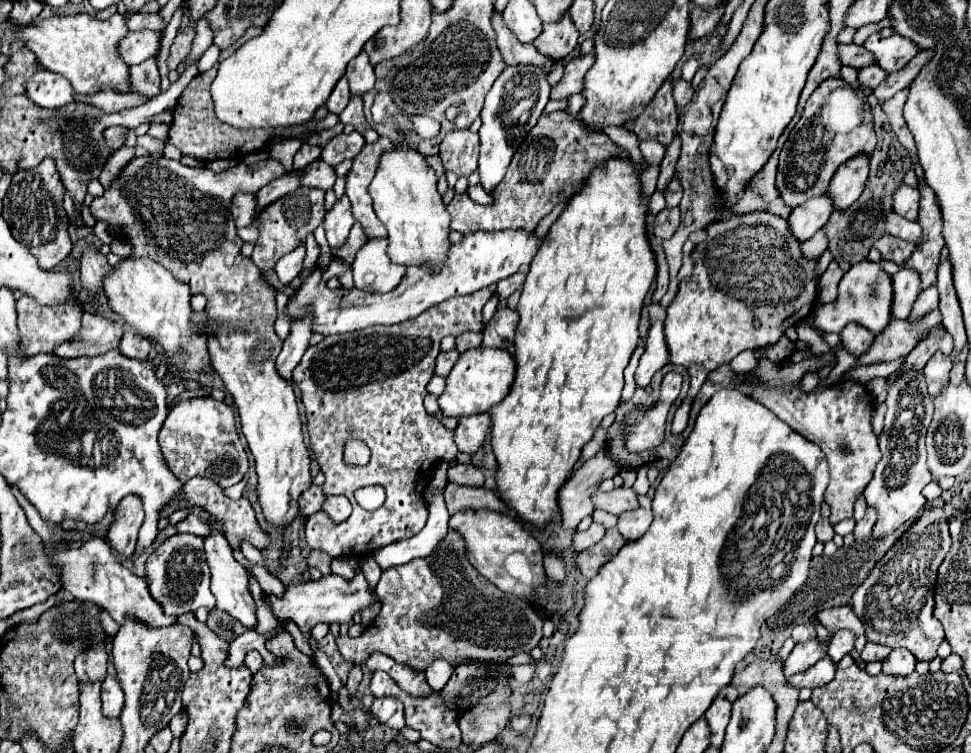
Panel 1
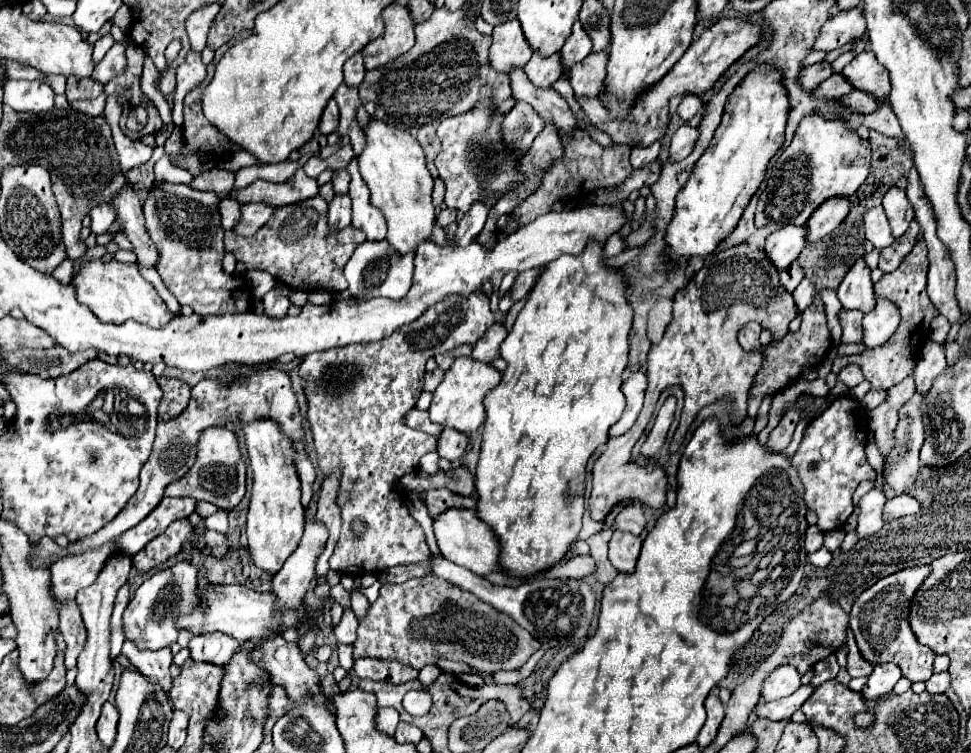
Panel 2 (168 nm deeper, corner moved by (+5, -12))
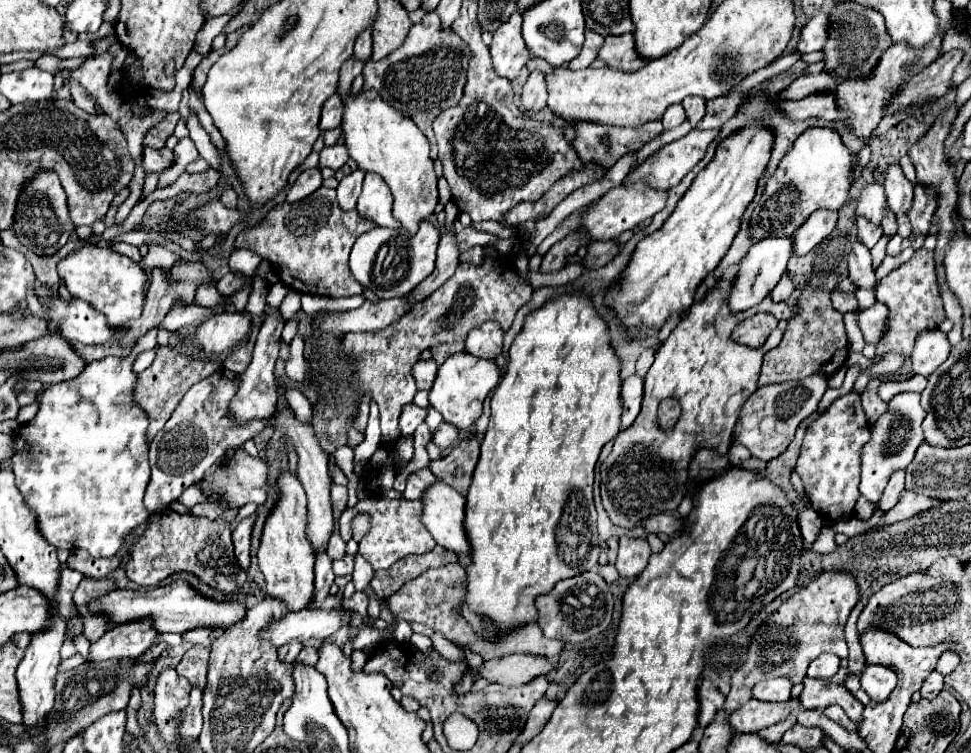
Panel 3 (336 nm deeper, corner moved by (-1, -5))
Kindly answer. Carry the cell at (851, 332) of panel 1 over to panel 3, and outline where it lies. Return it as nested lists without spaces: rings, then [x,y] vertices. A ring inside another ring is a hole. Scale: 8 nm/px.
[[[838,289],[832,291],[832,305],[840,313],[848,313],[848,311],[858,309],[858,301],[856,301],[854,293],[844,293],[844,291],[838,291]]]

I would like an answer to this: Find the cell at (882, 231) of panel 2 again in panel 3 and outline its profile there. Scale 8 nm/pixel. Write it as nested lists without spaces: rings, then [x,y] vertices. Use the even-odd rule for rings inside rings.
[[[870,183],[862,189],[860,197],[858,197],[858,205],[856,205],[856,213],[870,219],[872,223],[880,225],[882,215],[886,209],[886,195],[884,195],[884,187],[878,183]]]

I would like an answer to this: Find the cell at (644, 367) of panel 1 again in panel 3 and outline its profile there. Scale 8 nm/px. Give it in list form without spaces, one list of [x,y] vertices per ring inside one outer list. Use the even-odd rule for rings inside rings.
[[[632,375],[626,381],[622,381],[622,421],[620,421],[622,429],[630,427],[638,417],[642,395],[644,395],[644,379]]]

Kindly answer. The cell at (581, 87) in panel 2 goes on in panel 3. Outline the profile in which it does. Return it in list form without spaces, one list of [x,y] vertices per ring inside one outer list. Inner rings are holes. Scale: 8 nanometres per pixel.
[[[624,33],[620,37],[606,37],[598,57],[604,59],[608,67],[614,67],[620,71],[636,71],[648,63],[648,59],[642,59],[638,51],[634,51],[632,33]]]

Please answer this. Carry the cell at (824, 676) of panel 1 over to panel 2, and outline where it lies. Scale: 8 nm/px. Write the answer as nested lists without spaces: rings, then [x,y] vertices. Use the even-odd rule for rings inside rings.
[[[804,684],[794,694],[790,694],[788,698],[766,702],[762,708],[756,710],[756,716],[764,716],[764,718],[770,718],[770,720],[790,718],[812,696],[812,692],[814,692],[814,686],[812,684]]]

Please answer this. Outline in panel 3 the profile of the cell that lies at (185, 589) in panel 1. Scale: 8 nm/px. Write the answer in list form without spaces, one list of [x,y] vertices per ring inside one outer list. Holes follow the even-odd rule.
[[[146,619],[124,623],[120,627],[114,627],[102,635],[96,643],[92,643],[88,661],[98,663],[106,659],[138,659],[158,637],[158,631],[146,623]]]

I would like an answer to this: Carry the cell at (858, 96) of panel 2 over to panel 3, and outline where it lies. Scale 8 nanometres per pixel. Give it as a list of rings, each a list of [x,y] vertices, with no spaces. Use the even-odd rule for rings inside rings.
[[[810,95],[800,101],[778,101],[778,107],[792,121],[804,121],[810,117],[822,121],[838,119],[838,107],[834,103],[834,95]]]

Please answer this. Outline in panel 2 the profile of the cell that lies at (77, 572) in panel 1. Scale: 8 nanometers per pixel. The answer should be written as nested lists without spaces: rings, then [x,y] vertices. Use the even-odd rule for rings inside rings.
[[[124,640],[122,654],[132,662],[134,668],[138,668],[142,674],[148,674],[150,678],[156,678],[164,690],[170,690],[172,676],[170,676],[170,664],[172,664],[172,652],[170,648],[160,650],[140,650],[134,642]]]

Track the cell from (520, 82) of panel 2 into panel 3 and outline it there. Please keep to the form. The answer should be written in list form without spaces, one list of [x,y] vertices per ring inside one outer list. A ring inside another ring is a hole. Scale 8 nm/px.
[[[650,121],[638,129],[606,127],[598,123],[574,123],[576,139],[574,149],[582,163],[598,163],[602,167],[612,167],[620,157],[636,153],[644,143],[652,141],[662,133],[660,121]]]

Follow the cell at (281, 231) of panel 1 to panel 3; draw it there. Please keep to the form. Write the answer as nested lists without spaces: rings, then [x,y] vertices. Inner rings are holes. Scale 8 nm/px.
[[[320,187],[318,191],[314,191],[310,197],[302,201],[276,205],[258,227],[246,229],[236,237],[236,247],[250,249],[258,253],[262,259],[266,259],[288,289],[294,289],[298,293],[322,295],[322,297],[352,297],[352,295],[360,295],[364,287],[352,277],[348,269],[348,255],[350,255],[354,241],[362,233],[374,227],[376,223],[366,217],[360,217],[358,211],[342,211],[336,201],[336,189]]]

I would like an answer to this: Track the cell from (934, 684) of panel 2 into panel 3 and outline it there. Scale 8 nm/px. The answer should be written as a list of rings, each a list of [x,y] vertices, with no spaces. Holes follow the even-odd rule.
[[[932,671],[924,679],[924,683],[920,687],[920,695],[922,695],[922,699],[928,699],[930,701],[930,699],[934,699],[942,691],[942,687],[944,687],[944,677],[938,671]]]

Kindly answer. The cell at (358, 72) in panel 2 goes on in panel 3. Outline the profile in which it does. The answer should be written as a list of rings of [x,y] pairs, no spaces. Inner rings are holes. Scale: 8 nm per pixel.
[[[370,27],[366,31],[362,31],[362,35],[358,35],[356,39],[356,45],[354,45],[354,57],[356,59],[362,59],[362,61],[368,61],[370,55],[372,55],[372,37],[370,37]]]

